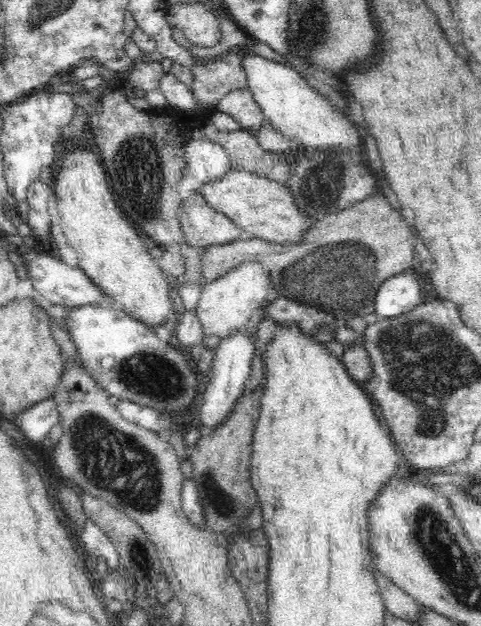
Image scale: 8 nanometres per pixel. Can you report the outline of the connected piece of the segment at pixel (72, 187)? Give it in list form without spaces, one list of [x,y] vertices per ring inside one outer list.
[[[86,146],[68,150],[56,178],[56,217],[87,277],[115,302],[115,307],[122,306],[128,316],[153,329],[176,318],[168,295],[169,278],[160,270],[159,260],[148,253],[138,228],[117,204],[101,159]]]

